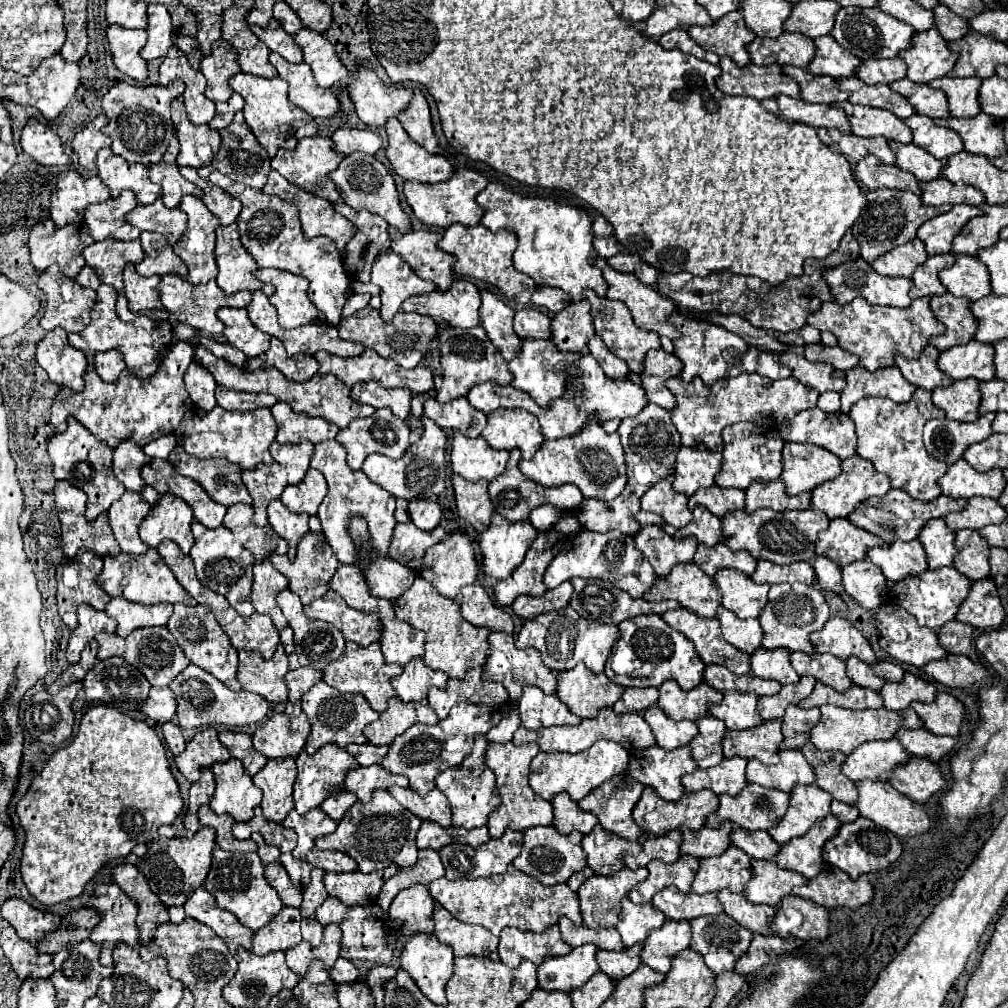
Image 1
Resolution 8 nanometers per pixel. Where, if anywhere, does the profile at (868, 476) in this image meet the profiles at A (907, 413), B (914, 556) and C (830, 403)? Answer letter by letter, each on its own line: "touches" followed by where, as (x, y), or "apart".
A: touches (874, 468)
B: apart
C: apart

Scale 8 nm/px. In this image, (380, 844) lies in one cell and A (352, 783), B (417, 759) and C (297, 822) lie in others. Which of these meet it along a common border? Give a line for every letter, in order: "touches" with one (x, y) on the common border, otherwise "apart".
A: touches (372, 794)
B: apart
C: touches (326, 834)

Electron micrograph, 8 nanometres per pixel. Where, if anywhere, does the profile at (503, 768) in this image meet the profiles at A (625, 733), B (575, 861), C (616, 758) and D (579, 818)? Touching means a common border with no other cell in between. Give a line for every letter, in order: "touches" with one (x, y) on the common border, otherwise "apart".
A: touches (527, 743)
B: touches (536, 826)
C: touches (529, 782)
D: touches (553, 812)

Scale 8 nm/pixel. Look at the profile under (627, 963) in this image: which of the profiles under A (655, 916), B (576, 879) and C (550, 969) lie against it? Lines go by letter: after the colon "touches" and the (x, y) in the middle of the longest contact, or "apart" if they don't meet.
A: touches (634, 944)
B: apart
C: touches (598, 961)

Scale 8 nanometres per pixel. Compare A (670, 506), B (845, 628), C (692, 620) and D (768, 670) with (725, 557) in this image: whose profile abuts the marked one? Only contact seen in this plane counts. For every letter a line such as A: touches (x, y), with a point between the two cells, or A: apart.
A: apart
B: apart
C: apart
D: apart

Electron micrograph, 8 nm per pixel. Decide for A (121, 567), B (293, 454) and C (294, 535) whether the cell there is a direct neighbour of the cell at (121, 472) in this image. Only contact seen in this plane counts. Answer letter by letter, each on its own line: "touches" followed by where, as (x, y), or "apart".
A: apart
B: apart
C: apart

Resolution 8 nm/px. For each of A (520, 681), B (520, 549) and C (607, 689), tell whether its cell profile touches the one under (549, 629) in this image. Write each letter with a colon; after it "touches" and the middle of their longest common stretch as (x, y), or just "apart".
A: touches (537, 653)
B: apart
C: touches (585, 665)

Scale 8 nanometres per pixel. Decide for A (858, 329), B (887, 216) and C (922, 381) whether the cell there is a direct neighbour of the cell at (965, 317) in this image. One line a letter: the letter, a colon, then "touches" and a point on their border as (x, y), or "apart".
A: touches (938, 320)
B: apart
C: touches (935, 347)

